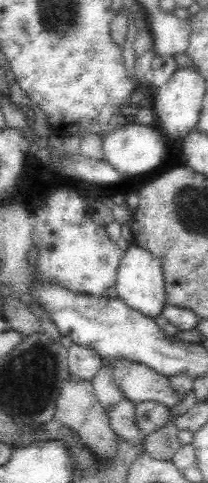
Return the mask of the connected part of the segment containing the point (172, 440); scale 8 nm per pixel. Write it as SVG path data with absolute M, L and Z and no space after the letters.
M170 421L145 437L145 453L154 459L172 460L175 451L181 446L178 442L179 429Z

